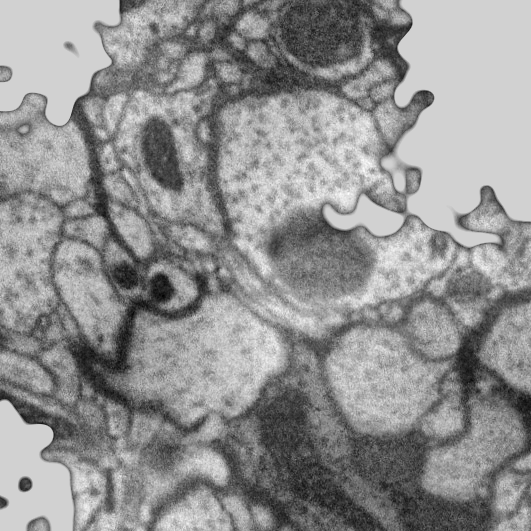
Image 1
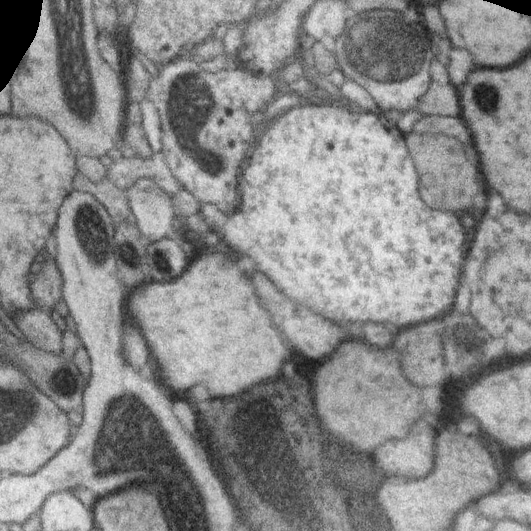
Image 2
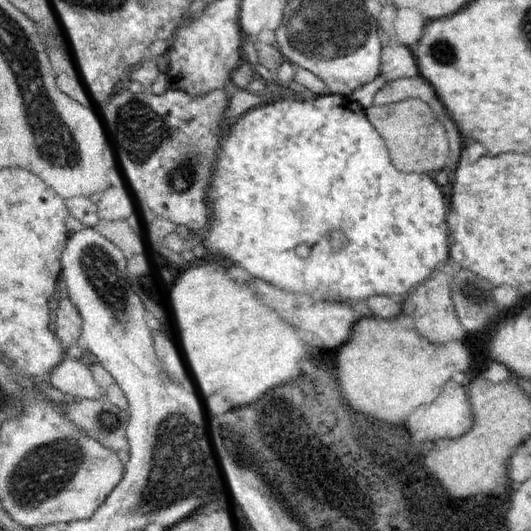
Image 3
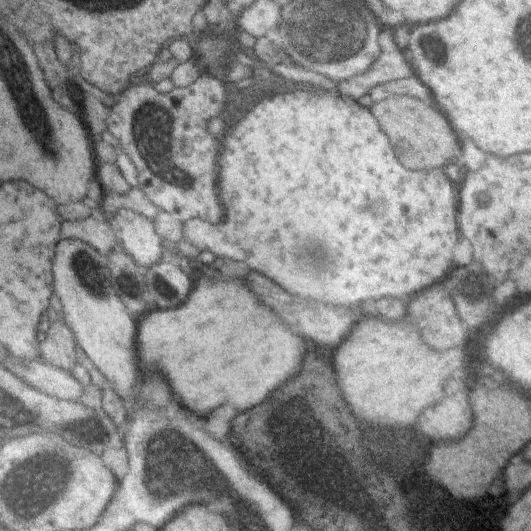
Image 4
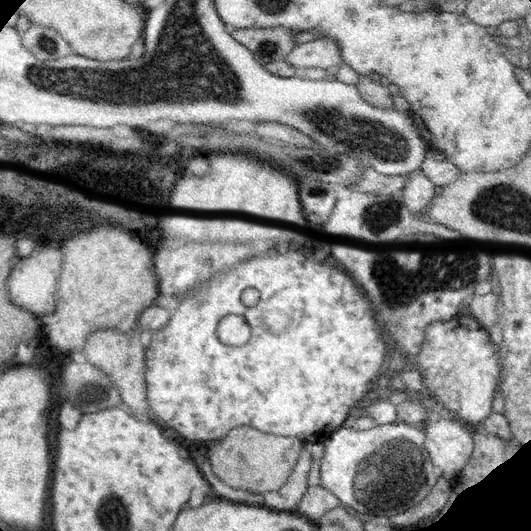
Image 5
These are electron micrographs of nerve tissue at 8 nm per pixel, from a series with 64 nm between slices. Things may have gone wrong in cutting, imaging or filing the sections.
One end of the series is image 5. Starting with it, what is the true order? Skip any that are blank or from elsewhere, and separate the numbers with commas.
5, 3, 2, 4, 1

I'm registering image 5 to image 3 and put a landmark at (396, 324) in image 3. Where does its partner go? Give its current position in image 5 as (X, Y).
(131, 310)

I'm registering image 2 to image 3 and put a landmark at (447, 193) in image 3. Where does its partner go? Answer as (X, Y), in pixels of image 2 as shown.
(467, 237)

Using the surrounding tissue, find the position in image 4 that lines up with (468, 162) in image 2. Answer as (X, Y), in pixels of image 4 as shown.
(438, 117)

